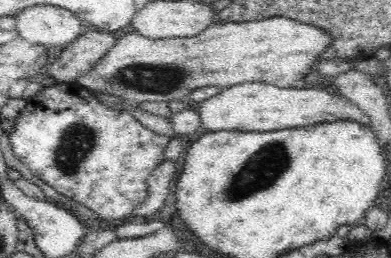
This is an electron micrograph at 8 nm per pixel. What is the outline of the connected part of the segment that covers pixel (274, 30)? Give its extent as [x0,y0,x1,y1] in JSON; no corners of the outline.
[75,17,333,107]

